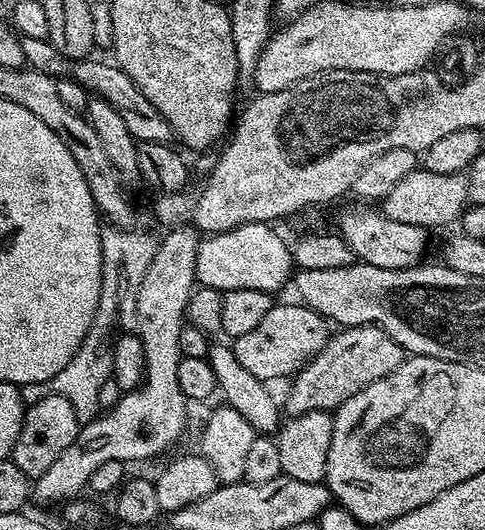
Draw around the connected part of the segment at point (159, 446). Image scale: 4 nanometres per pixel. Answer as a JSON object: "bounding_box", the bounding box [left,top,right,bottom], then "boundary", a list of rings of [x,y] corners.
{"bounding_box":[31,224,202,504],"boundary":[[[182,224],[164,231],[165,239],[156,243],[151,264],[143,272],[139,292],[135,300],[137,324],[135,333],[143,344],[145,376],[134,390],[122,393],[121,399],[104,413],[86,422],[77,438],[66,448],[51,468],[43,472],[31,486],[31,498],[37,502],[64,504],[76,499],[82,489],[88,487],[91,472],[107,460],[119,460],[126,464],[141,462],[161,454],[185,430],[185,406],[187,400],[179,392],[179,332],[187,322],[189,297],[197,282],[195,260],[202,235],[196,226]]]}

